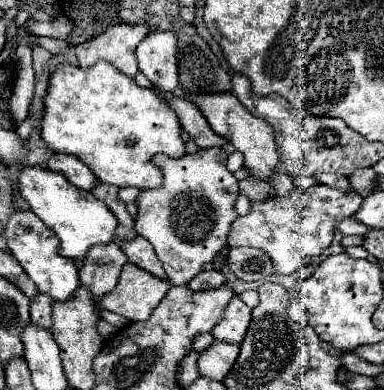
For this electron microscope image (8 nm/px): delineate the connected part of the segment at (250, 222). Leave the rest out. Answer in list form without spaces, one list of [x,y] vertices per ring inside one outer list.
[[[318,184],[308,190],[292,188],[288,196],[276,196],[268,202],[250,202],[252,210],[248,216],[238,216],[228,234],[228,244],[252,246],[264,250],[272,264],[274,274],[286,276],[294,274],[302,266],[312,264],[332,242],[334,224],[346,216],[352,216],[360,204],[362,196],[358,192],[340,192],[336,188]]]

